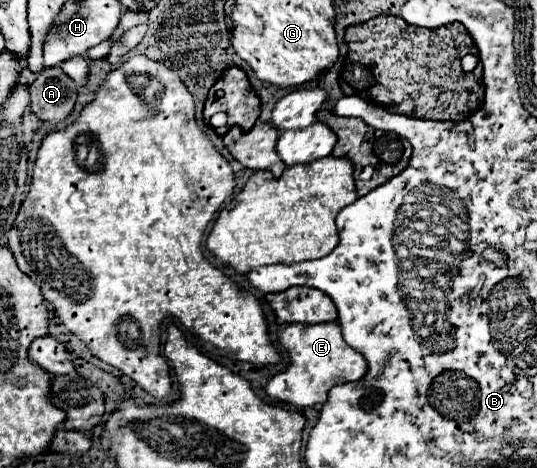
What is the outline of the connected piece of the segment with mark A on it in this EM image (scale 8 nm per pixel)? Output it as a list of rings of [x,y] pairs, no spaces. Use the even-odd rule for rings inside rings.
[[[51,67],[39,73],[39,77],[29,85],[29,93],[31,111],[39,119],[61,121],[75,105],[77,85],[61,67]]]

